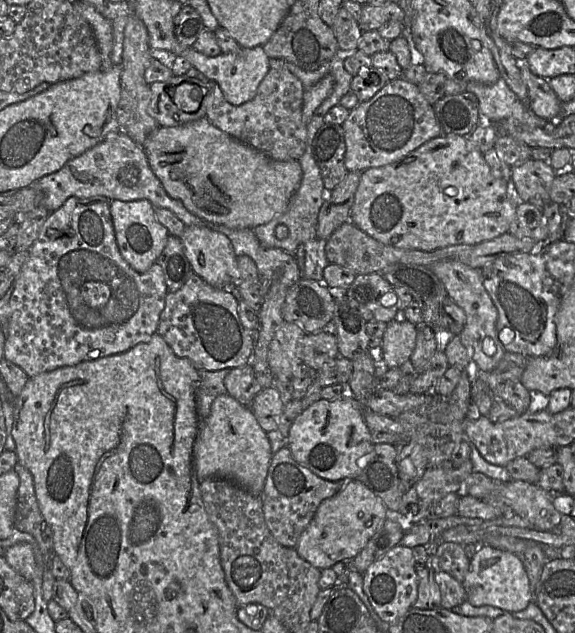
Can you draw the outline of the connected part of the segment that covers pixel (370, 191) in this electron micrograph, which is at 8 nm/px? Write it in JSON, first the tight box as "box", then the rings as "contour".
{"box":[350,134,518,252],"contour":[[[442,134],[393,163],[364,170],[350,221],[383,244],[430,252],[453,245],[479,244],[507,233],[518,202],[512,180],[495,177],[472,142],[465,136]]]}

